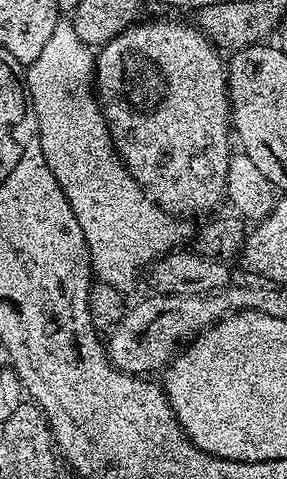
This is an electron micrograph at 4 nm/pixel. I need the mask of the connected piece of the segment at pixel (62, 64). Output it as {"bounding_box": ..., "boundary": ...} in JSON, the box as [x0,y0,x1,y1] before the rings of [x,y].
{"bounding_box":[25,19,187,291],"boundary":[[[60,19],[57,27],[53,27],[53,35],[49,35],[45,42],[40,57],[26,66],[25,88],[33,111],[39,116],[39,138],[45,163],[57,179],[57,187],[65,191],[65,199],[69,199],[69,207],[73,207],[77,223],[81,223],[81,235],[85,235],[85,243],[91,256],[92,274],[98,280],[109,283],[109,287],[130,291],[143,268],[144,272],[152,263],[166,258],[182,246],[179,244],[182,243],[187,229],[180,218],[165,212],[141,188],[137,179],[133,179],[127,164],[111,142],[111,132],[103,118],[103,111],[99,108],[94,87],[95,59],[92,46],[86,45],[81,35],[77,35],[70,20]]]}

